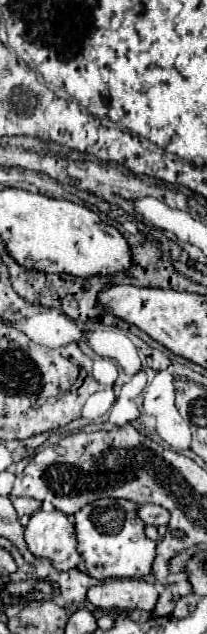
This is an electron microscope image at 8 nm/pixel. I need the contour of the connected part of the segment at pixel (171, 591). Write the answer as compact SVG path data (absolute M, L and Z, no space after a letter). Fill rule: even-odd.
M188 581L167 585L159 595L155 609L151 611L153 617L170 616L176 602L183 596L191 593L191 585Z

